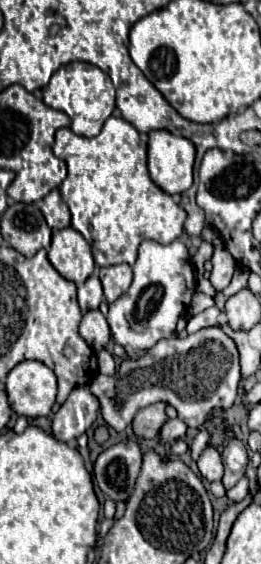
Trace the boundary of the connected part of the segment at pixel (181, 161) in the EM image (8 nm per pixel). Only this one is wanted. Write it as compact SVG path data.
M166 130L148 134L148 170L154 184L170 196L182 194L192 186L194 144Z

